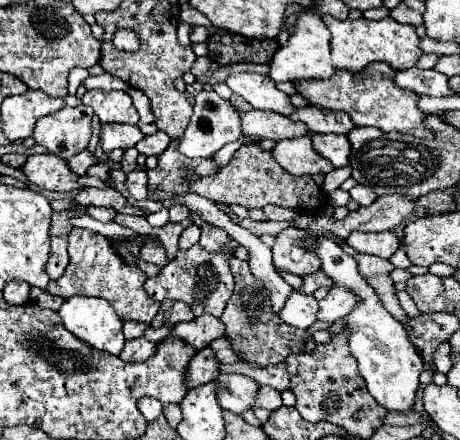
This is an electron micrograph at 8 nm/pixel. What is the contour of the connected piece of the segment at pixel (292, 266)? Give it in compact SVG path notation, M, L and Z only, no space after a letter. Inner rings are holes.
M287 228L277 234L277 242L273 250L273 264L281 270L293 272L297 276L313 274L321 268L319 256L315 254L317 236L309 230Z

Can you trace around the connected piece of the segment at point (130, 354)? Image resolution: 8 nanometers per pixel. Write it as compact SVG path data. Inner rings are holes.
M141 336L135 340L127 340L119 358L127 360L127 362L143 362L143 360L151 358L153 354L155 354L155 344L149 342L145 336Z

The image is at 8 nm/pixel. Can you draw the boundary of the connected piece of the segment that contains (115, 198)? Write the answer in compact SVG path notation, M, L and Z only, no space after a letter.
M87 188L77 192L75 202L81 206L105 206L113 208L119 214L131 214L131 216L141 216L133 206L127 204L127 200L113 188Z

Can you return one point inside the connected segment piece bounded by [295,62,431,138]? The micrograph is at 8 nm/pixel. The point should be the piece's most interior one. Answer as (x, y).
(371, 97)

